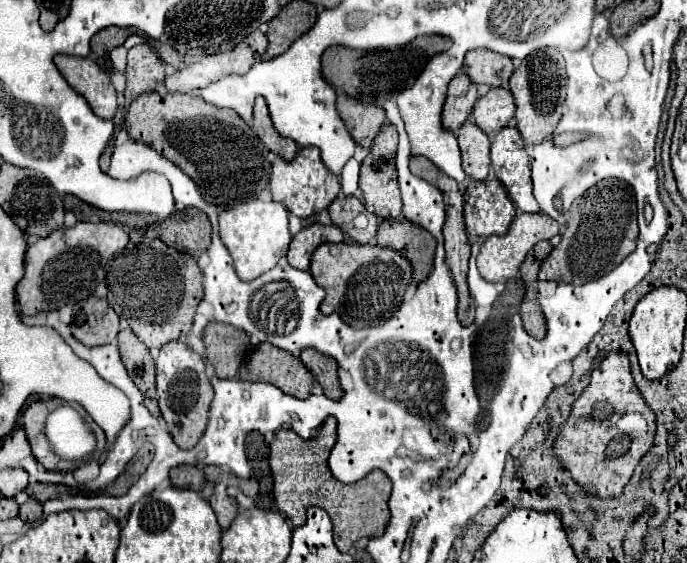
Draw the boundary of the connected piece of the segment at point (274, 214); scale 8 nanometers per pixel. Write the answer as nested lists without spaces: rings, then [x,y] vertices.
[[[252,199],[222,211],[218,223],[220,239],[228,247],[228,253],[234,259],[234,269],[242,281],[252,281],[260,277],[288,253],[288,245],[292,241],[288,231],[288,211],[280,203],[264,203],[260,199]]]

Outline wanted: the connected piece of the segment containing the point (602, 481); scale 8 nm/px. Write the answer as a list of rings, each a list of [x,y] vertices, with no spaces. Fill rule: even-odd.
[[[608,353],[600,367],[592,371],[590,385],[576,399],[568,421],[558,433],[554,451],[590,495],[618,497],[642,455],[652,447],[654,435],[656,415],[636,389],[628,355]]]

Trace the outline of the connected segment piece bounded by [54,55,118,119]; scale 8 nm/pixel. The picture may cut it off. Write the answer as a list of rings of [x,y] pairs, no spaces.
[[[56,55],[54,63],[68,85],[86,97],[92,111],[102,119],[112,119],[118,103],[110,77],[88,57]]]

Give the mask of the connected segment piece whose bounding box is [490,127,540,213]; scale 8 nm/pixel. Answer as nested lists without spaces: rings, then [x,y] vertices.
[[[504,127],[492,137],[492,169],[496,179],[506,185],[514,205],[526,213],[540,213],[532,195],[532,179],[524,141],[516,127]]]

